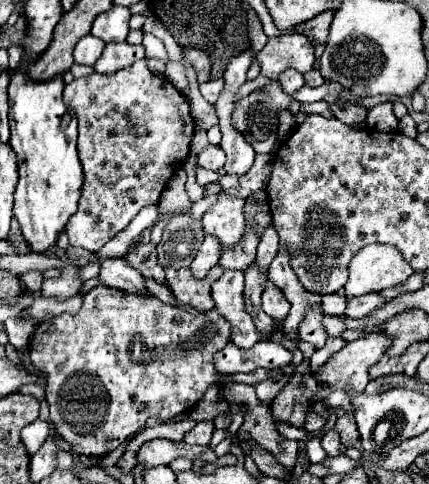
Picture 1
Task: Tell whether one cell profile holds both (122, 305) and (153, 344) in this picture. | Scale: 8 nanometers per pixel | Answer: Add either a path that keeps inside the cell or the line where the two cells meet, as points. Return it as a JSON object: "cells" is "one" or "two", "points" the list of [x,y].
{"cells":"one","points":[[133,305],[142,323]]}

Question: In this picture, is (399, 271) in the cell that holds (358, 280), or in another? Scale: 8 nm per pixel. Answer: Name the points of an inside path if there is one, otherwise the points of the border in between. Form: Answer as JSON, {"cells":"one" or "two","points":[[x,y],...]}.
{"cells":"one","points":[[382,268]]}

